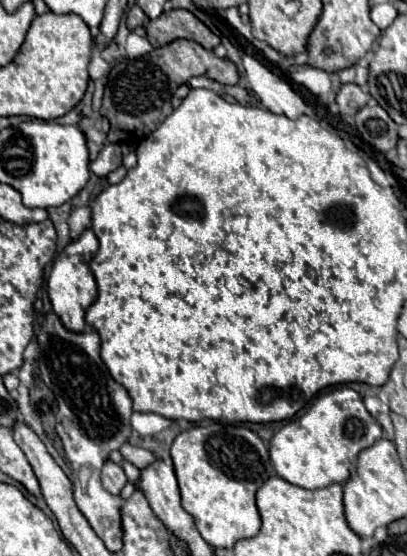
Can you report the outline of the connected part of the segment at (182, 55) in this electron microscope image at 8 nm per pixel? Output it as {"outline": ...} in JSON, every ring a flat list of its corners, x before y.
{"outline":[[175,39,173,43,159,47,141,57,141,67,129,67,129,71,111,71,105,87,101,115,111,121,107,135,109,143,137,143,155,131,171,115,171,97,177,87,185,85,195,75,213,77,221,85,237,85,239,73,229,59,219,59,199,43,189,39]]}

